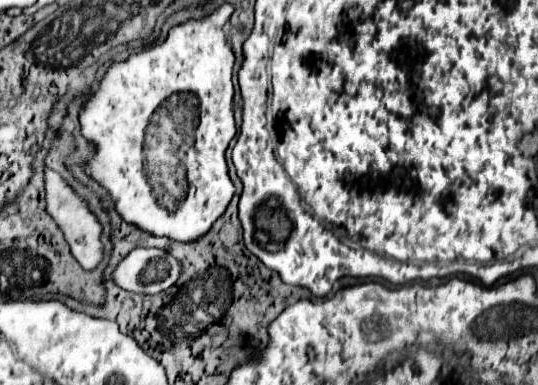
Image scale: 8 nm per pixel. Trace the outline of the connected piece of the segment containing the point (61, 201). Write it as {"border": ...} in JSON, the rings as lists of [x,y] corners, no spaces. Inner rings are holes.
{"border":[[[49,168],[45,170],[45,190],[47,190],[47,212],[63,230],[65,240],[71,246],[71,254],[85,270],[95,270],[103,260],[103,242],[101,242],[103,226],[91,212],[89,202],[79,192],[75,192],[59,172]]]}

